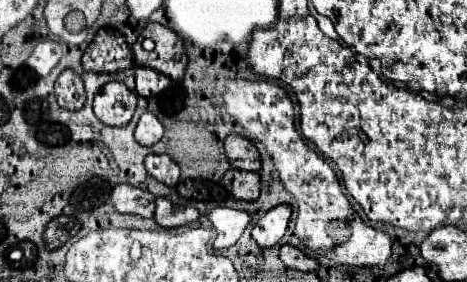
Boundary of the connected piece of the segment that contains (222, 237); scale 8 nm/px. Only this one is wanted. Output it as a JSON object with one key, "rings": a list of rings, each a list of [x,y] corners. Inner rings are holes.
{"rings":[[[217,206],[215,210],[209,212],[209,220],[217,230],[215,248],[229,248],[239,240],[239,236],[251,222],[251,216],[247,212],[235,210],[235,208]]]}

